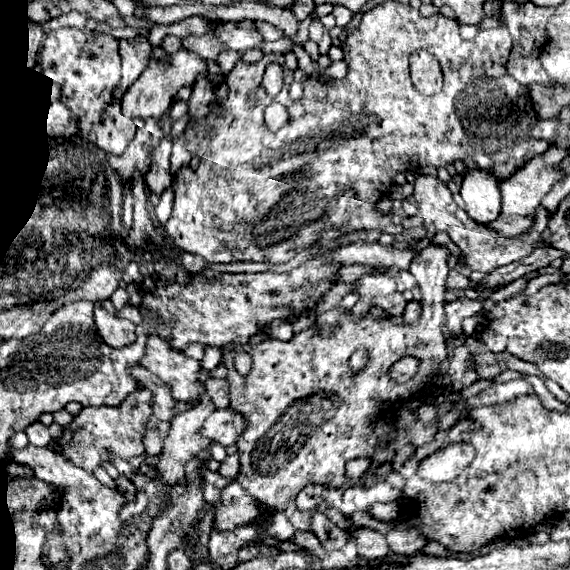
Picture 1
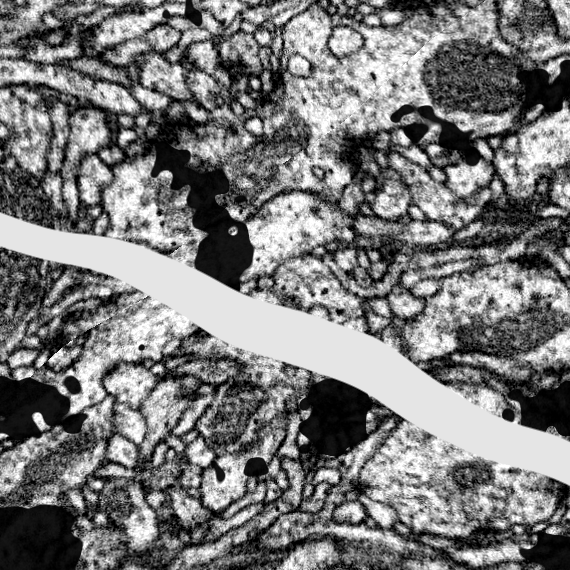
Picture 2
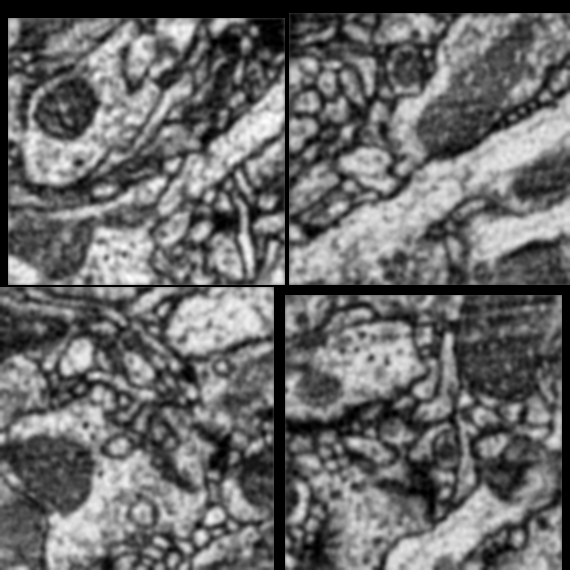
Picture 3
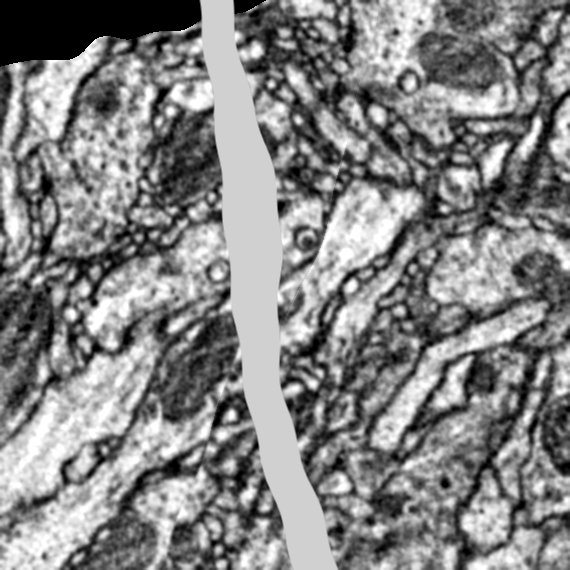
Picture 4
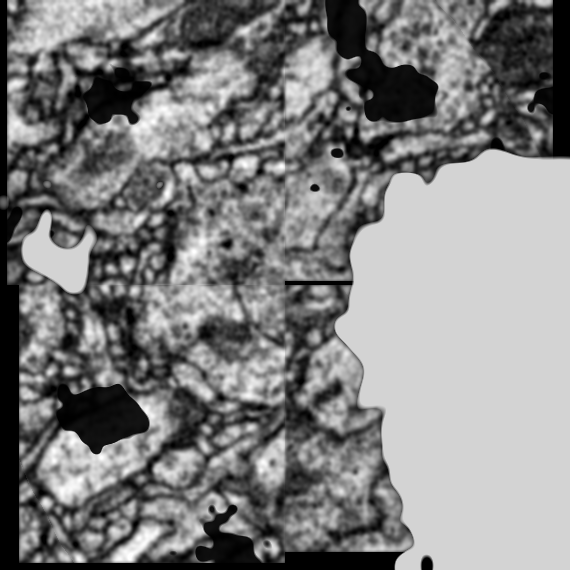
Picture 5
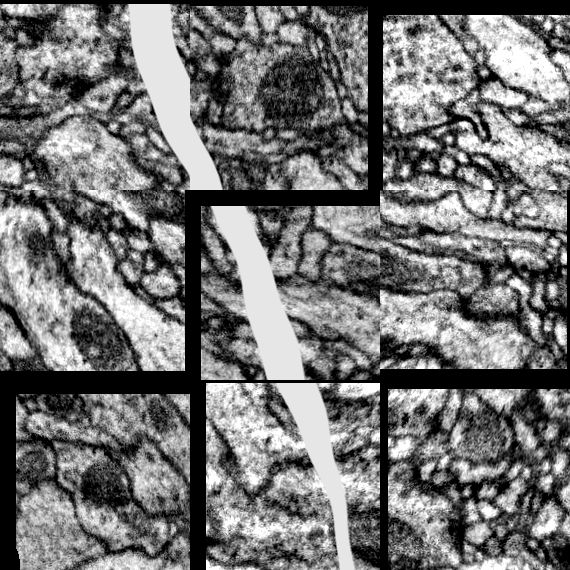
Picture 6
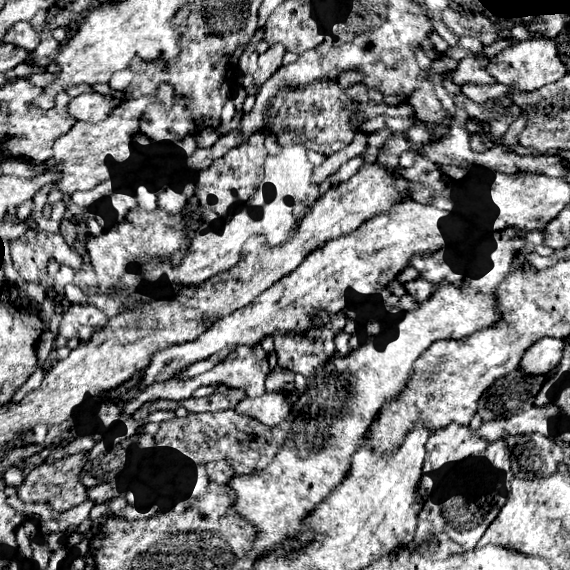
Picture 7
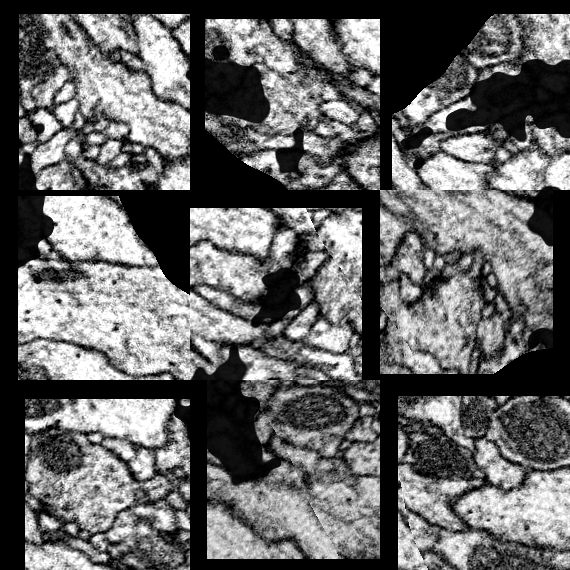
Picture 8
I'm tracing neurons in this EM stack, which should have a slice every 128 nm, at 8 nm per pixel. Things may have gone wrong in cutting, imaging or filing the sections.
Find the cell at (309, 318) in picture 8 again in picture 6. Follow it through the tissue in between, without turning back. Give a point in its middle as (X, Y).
(446, 165)

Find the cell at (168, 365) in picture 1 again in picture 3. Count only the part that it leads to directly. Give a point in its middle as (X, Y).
(371, 166)

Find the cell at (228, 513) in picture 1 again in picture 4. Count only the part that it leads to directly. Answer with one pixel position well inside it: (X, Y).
(390, 426)

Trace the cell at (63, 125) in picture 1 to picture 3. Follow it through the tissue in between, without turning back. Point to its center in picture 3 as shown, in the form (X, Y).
(512, 411)

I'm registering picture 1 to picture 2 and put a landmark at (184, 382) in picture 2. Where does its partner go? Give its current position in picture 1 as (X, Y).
(242, 394)

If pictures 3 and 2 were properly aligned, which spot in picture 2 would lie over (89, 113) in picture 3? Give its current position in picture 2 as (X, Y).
(436, 471)

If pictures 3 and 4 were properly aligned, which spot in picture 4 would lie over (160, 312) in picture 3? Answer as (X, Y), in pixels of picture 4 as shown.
(396, 242)

